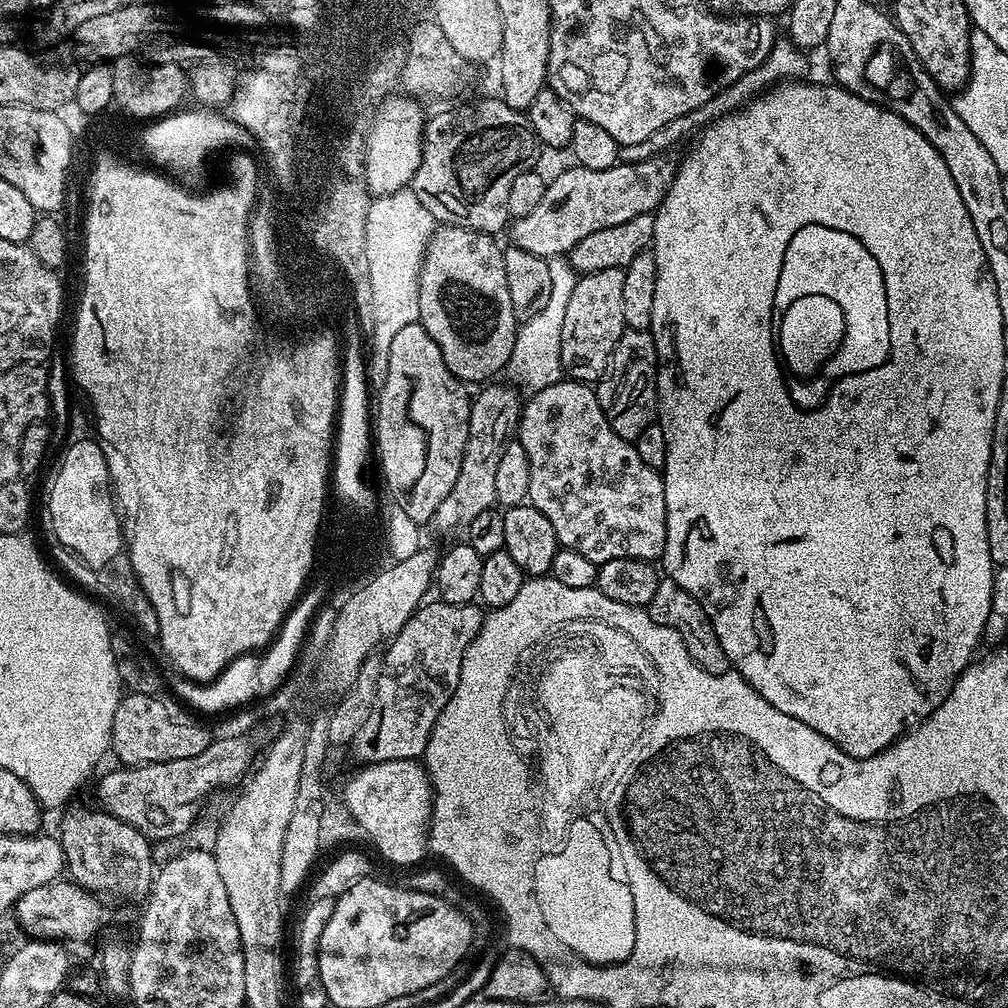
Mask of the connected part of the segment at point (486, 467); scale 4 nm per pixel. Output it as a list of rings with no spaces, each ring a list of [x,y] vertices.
[[[492,382],[480,393],[475,393],[472,400],[472,413],[468,427],[468,441],[462,458],[462,466],[458,470],[458,482],[454,482],[454,490],[442,498],[442,506],[438,506],[434,524],[440,528],[456,528],[467,525],[468,521],[478,518],[482,510],[496,504],[494,494],[494,478],[498,471],[498,461],[502,458],[502,450],[507,446],[514,429],[520,423],[522,396],[504,384]]]

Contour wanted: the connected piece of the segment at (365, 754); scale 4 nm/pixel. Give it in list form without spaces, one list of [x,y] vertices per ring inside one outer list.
[[[436,598],[434,602],[425,602],[417,608],[416,613],[402,626],[402,630],[392,637],[388,648],[388,660],[381,667],[376,693],[372,699],[372,709],[362,722],[362,728],[354,734],[350,745],[352,756],[361,765],[377,764],[387,760],[414,760],[423,757],[430,734],[436,729],[438,714],[454,694],[460,681],[462,658],[472,639],[484,625],[485,613],[476,609],[475,603],[448,604]]]

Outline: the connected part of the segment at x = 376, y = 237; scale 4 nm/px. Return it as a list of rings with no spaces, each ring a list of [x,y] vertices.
[[[411,187],[391,192],[389,196],[376,196],[371,201],[366,214],[366,261],[369,266],[369,290],[375,299],[375,315],[370,321],[370,355],[367,357],[368,383],[373,389],[379,390],[386,382],[386,366],[390,366],[390,342],[398,330],[417,323],[420,319],[420,263],[424,260],[424,250],[428,240],[436,231],[438,221],[418,202],[418,194],[412,192]]]

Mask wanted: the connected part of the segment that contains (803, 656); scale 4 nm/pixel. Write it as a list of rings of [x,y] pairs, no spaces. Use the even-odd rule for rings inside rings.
[[[781,82],[781,83],[779,83],[779,84],[777,84],[777,85],[775,85],[775,86],[773,86],[773,87],[771,87],[771,88],[769,88],[769,89],[767,89],[767,90],[765,90],[765,91],[763,91],[763,92],[761,92],[761,93],[759,93],[759,95],[757,95],[757,96],[756,96],[756,98],[755,98],[755,99],[753,99],[753,100],[749,100],[749,101],[748,101],[748,103],[747,103],[747,104],[745,104],[745,105],[744,105],[744,107],[743,107],[743,108],[737,108],[737,109],[736,109],[736,111],[734,111],[734,112],[727,112],[727,113],[725,113],[725,115],[724,115],[724,116],[720,116],[720,117],[718,117],[718,119],[717,119],[717,120],[714,120],[714,121],[711,121],[711,123],[709,123],[709,124],[708,124],[708,125],[707,125],[707,127],[708,127],[708,129],[706,129],[706,130],[705,130],[705,132],[704,132],[704,133],[702,133],[702,134],[701,134],[701,136],[700,136],[700,141],[698,141],[698,142],[697,142],[697,144],[696,144],[696,145],[694,145],[694,146],[693,146],[693,148],[692,148],[692,149],[690,149],[690,150],[689,150],[689,152],[688,152],[688,157],[686,157],[686,158],[685,158],[685,160],[684,160],[684,161],[682,161],[682,162],[681,162],[681,164],[678,164],[678,167],[677,167],[677,168],[676,168],[676,169],[675,169],[675,172],[674,172],[674,175],[673,175],[673,178],[672,178],[672,184],[671,184],[671,186],[670,186],[670,187],[669,187],[669,188],[668,188],[668,192],[667,192],[667,193],[666,193],[666,194],[665,194],[665,195],[664,195],[664,201],[663,201],[663,202],[661,202],[661,203],[660,203],[660,207],[659,207],[659,208],[657,208],[657,209],[656,209],[656,211],[655,211],[655,213],[654,213],[654,238],[653,238],[653,239],[652,239],[652,243],[651,243],[651,245],[650,245],[650,251],[651,251],[651,252],[652,252],[652,253],[653,253],[653,254],[654,254],[654,258],[655,258],[655,259],[656,259],[656,281],[655,281],[655,282],[654,282],[654,314],[653,314],[653,315],[652,315],[652,326],[651,326],[651,329],[650,329],[650,331],[651,331],[651,333],[652,333],[652,337],[653,337],[653,338],[654,338],[654,346],[655,346],[655,347],[656,347],[656,359],[657,359],[657,361],[658,361],[658,367],[657,367],[657,370],[656,370],[656,403],[657,403],[657,405],[658,405],[658,422],[659,422],[659,424],[660,424],[660,425],[661,425],[661,426],[662,426],[662,434],[666,434],[666,462],[665,462],[665,463],[664,463],[664,467],[663,467],[663,469],[662,469],[662,475],[663,475],[663,477],[664,477],[664,493],[665,493],[665,494],[666,494],[666,546],[665,546],[665,547],[664,547],[664,554],[663,554],[663,557],[662,557],[662,572],[663,572],[663,575],[664,575],[664,576],[665,576],[665,577],[667,577],[667,579],[669,579],[669,580],[673,580],[673,581],[674,581],[674,582],[678,582],[678,586],[682,586],[682,590],[686,590],[686,591],[687,591],[687,592],[689,592],[689,593],[690,593],[690,595],[691,595],[691,596],[693,596],[693,597],[694,597],[694,599],[696,599],[696,600],[697,600],[697,601],[698,601],[698,603],[699,603],[699,604],[703,604],[703,605],[704,605],[704,609],[705,609],[705,610],[706,610],[706,614],[707,614],[707,615],[708,615],[708,617],[709,617],[709,618],[710,618],[710,622],[711,622],[711,623],[712,623],[712,625],[713,625],[713,626],[714,626],[714,634],[718,634],[718,638],[719,638],[719,639],[720,639],[720,641],[721,641],[721,642],[722,642],[722,650],[726,650],[726,658],[727,658],[727,659],[728,659],[728,662],[729,662],[729,665],[731,665],[731,667],[732,667],[732,668],[733,668],[733,669],[735,669],[735,671],[737,671],[737,672],[739,672],[739,674],[740,674],[740,676],[741,676],[741,677],[742,677],[742,678],[743,678],[743,679],[744,679],[744,680],[745,680],[745,681],[746,681],[746,682],[747,682],[747,684],[748,684],[748,685],[750,685],[750,687],[752,687],[752,689],[753,689],[753,690],[755,690],[755,692],[757,692],[757,694],[759,694],[759,695],[760,695],[760,696],[761,696],[761,697],[762,697],[762,698],[766,698],[766,702],[770,702],[770,706],[774,706],[774,710],[782,710],[782,714],[790,714],[790,718],[798,718],[798,722],[806,722],[806,726],[810,726],[810,730],[818,730],[818,734],[822,734],[822,735],[823,735],[823,736],[825,736],[825,738],[827,738],[827,740],[829,740],[829,741],[830,741],[830,742],[834,742],[834,743],[835,743],[835,744],[837,744],[837,746],[838,746],[838,747],[839,747],[839,748],[841,748],[841,749],[842,749],[842,751],[844,751],[844,752],[845,752],[845,753],[846,753],[846,754],[850,754],[850,755],[851,755],[851,756],[853,756],[853,757],[854,757],[854,758],[858,758],[858,759],[859,759],[859,760],[865,760],[865,759],[866,759],[866,758],[870,758],[870,757],[871,757],[871,756],[873,756],[873,755],[874,755],[874,754],[878,754],[878,753],[879,753],[879,752],[881,752],[881,751],[882,751],[882,750],[886,750],[886,749],[887,749],[887,748],[889,748],[889,746],[890,746],[890,745],[891,745],[891,744],[893,744],[893,742],[895,742],[895,740],[899,740],[899,739],[900,739],[900,737],[901,737],[901,736],[903,736],[903,735],[904,735],[904,733],[905,733],[905,732],[907,732],[907,731],[909,731],[909,730],[911,730],[911,729],[913,729],[913,728],[915,728],[915,727],[916,727],[916,725],[917,725],[917,724],[919,724],[919,723],[920,723],[920,721],[921,721],[921,720],[925,720],[925,719],[926,719],[926,718],[927,718],[927,716],[928,716],[928,715],[930,715],[930,713],[931,713],[931,712],[932,712],[932,711],[934,711],[934,710],[935,710],[935,708],[937,708],[937,707],[938,707],[938,705],[940,705],[940,703],[942,703],[942,701],[944,701],[944,700],[945,700],[945,699],[946,699],[946,697],[947,697],[947,696],[948,696],[948,695],[949,695],[949,694],[950,694],[950,690],[951,690],[951,689],[952,689],[952,688],[953,688],[953,687],[954,687],[954,686],[955,686],[955,684],[956,684],[956,679],[958,679],[958,677],[960,677],[960,675],[961,675],[961,674],[963,674],[963,673],[964,673],[964,672],[965,672],[965,671],[966,671],[966,670],[967,670],[967,668],[968,668],[968,666],[969,666],[969,664],[971,664],[971,663],[973,663],[973,660],[974,660],[974,657],[975,657],[975,656],[976,656],[976,655],[977,655],[977,652],[976,652],[976,647],[978,647],[978,646],[979,646],[979,644],[982,644],[982,641],[983,641],[983,640],[984,640],[984,627],[985,627],[985,626],[986,626],[986,618],[987,618],[987,617],[988,617],[988,615],[989,615],[989,614],[990,614],[990,610],[991,610],[991,609],[992,609],[992,577],[993,577],[993,575],[994,575],[994,565],[993,565],[993,562],[992,562],[992,555],[991,555],[991,554],[990,554],[990,542],[989,542],[989,541],[988,541],[988,523],[987,523],[987,522],[986,522],[986,494],[987,494],[987,493],[988,493],[988,471],[989,471],[989,470],[990,470],[990,462],[991,462],[991,461],[992,461],[992,435],[993,435],[993,434],[994,434],[994,422],[995,422],[995,421],[996,421],[996,411],[997,411],[997,410],[998,410],[998,402],[999,402],[999,401],[1000,401],[1000,391],[1001,391],[1001,390],[1002,390],[1002,382],[1003,382],[1003,381],[1004,381],[1004,379],[1005,379],[1005,378],[1006,378],[1006,372],[1004,372],[1004,332],[1006,332],[1006,325],[1005,325],[1005,324],[1004,324],[1004,323],[1003,323],[1003,322],[1002,322],[1002,306],[998,306],[998,290],[997,290],[997,289],[996,289],[996,283],[995,283],[995,282],[994,282],[994,278],[993,278],[993,277],[992,277],[992,271],[991,271],[991,270],[990,270],[990,266],[989,266],[989,265],[988,265],[988,259],[987,259],[987,258],[986,258],[986,250],[982,250],[982,242],[978,242],[978,234],[977,234],[977,233],[976,233],[976,231],[975,231],[975,230],[974,230],[974,222],[970,222],[970,213],[968,213],[968,211],[966,211],[966,205],[965,205],[965,204],[964,204],[964,203],[963,203],[963,202],[962,202],[962,194],[958,194],[958,186],[954,186],[954,178],[950,178],[950,170],[946,170],[946,162],[945,162],[945,161],[944,161],[944,159],[943,159],[943,158],[942,158],[942,154],[938,154],[938,150],[934,150],[934,146],[930,146],[930,142],[926,142],[926,138],[925,138],[925,137],[924,137],[924,135],[923,135],[923,134],[921,134],[921,132],[920,132],[920,131],[918,131],[918,130],[917,130],[917,128],[915,128],[915,127],[914,127],[914,126],[910,126],[910,122],[906,122],[906,121],[905,121],[905,120],[903,120],[903,118],[901,118],[901,116],[899,116],[899,114],[898,114],[898,113],[896,113],[896,112],[892,112],[892,111],[891,111],[891,110],[890,110],[890,109],[888,109],[888,108],[886,108],[886,107],[883,107],[883,106],[881,106],[881,105],[879,105],[879,104],[871,104],[871,102],[869,102],[869,101],[868,101],[868,100],[864,100],[864,99],[863,99],[863,98],[862,98],[862,97],[860,97],[860,96],[855,96],[855,95],[854,95],[854,94],[853,94],[853,93],[852,93],[852,92],[847,92],[847,90],[846,90],[846,89],[845,89],[845,88],[841,88],[841,87],[839,87],[839,86],[837,86],[837,85],[836,85],[836,84],[835,84],[835,83],[832,83],[832,82],[829,82],[829,84],[792,84],[792,83],[796,83],[796,82]]]

